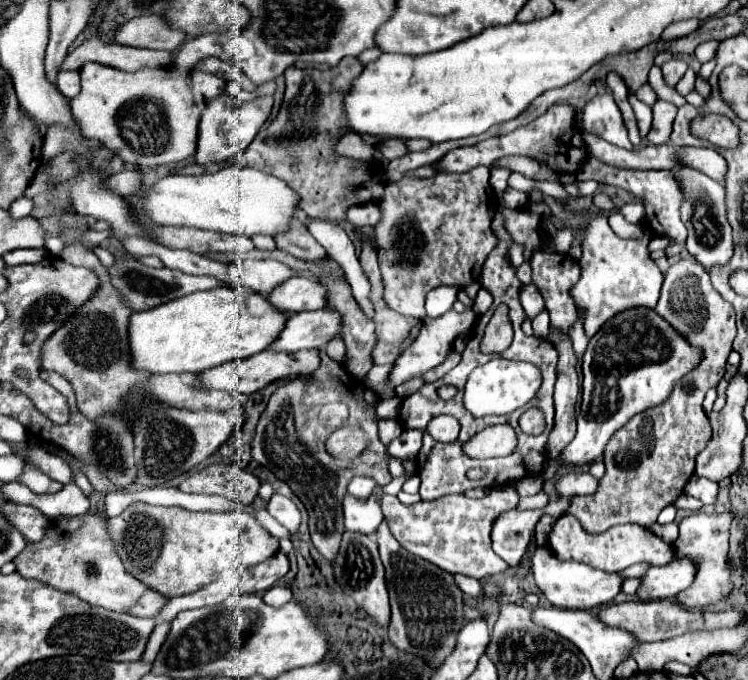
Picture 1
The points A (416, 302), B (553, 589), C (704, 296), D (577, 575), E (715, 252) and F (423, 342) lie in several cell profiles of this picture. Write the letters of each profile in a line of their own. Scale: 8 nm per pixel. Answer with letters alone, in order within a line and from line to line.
A
B D
C
E
F

